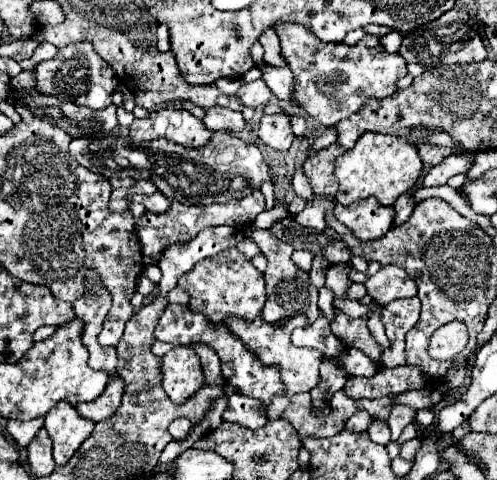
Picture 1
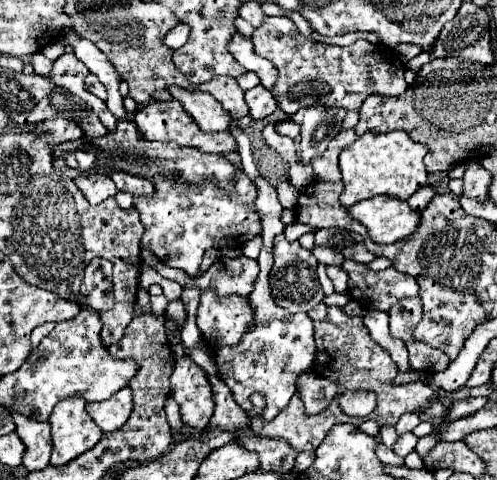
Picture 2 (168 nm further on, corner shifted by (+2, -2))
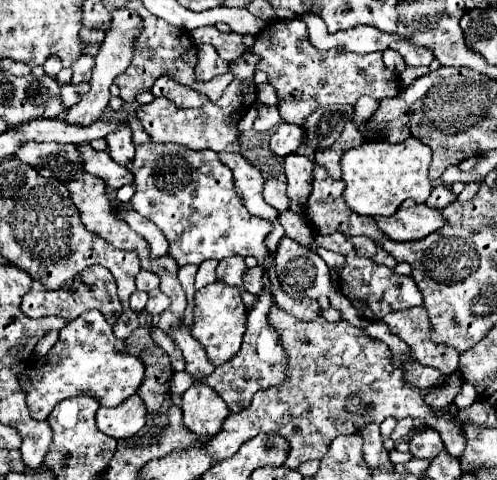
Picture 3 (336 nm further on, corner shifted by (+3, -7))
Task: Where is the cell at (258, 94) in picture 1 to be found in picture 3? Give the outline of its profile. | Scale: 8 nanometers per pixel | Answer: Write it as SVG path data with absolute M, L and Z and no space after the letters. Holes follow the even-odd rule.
M255 101L253 107L257 109L257 119L253 123L253 129L255 131L269 131L273 127L277 127L281 123L281 117L279 117L279 111L275 105L265 105L261 101Z

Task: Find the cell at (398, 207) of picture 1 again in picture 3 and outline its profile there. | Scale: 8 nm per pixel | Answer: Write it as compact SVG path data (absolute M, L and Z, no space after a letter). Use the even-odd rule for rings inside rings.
M437 185L437 187L433 187L433 191L431 191L429 199L425 201L425 205L433 207L433 209L443 209L449 203L453 203L455 199L457 199L457 195L451 189L447 189L445 185Z

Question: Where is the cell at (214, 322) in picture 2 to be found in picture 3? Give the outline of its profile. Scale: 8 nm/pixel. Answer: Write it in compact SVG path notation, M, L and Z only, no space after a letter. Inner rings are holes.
M215 281L195 293L195 307L197 307L197 313L195 313L195 323L191 327L191 335L203 345L203 349L207 351L207 357L215 365L231 359L241 347L241 339L245 333L243 321L247 321L245 303L241 303L239 289Z

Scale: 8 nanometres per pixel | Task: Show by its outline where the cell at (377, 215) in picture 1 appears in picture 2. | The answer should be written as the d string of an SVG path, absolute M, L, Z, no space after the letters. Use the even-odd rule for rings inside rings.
M382 196L358 202L352 206L350 216L368 228L368 234L378 244L392 244L410 236L420 224L420 212L410 208L408 202Z

